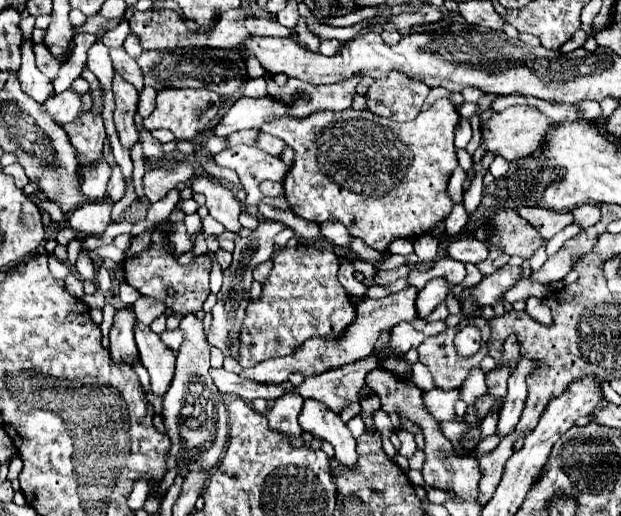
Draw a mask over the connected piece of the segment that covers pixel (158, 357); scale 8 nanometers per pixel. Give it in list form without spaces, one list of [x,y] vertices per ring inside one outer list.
[[[145,324],[135,326],[135,342],[139,350],[139,360],[149,370],[153,394],[163,396],[165,390],[169,390],[169,382],[173,380],[175,354]]]

